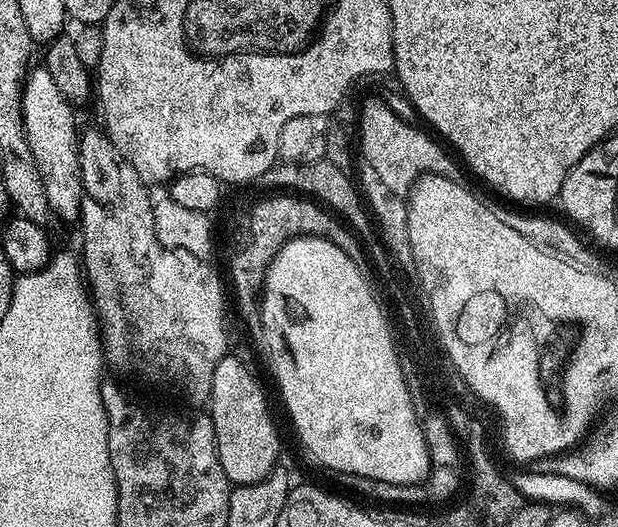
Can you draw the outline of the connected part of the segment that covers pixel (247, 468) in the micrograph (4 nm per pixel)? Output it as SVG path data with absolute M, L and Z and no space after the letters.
M227 356L216 364L216 372L212 372L208 413L216 432L220 468L224 468L224 476L234 486L256 484L279 465L278 430L274 427L266 394L254 379L253 372L240 359Z

